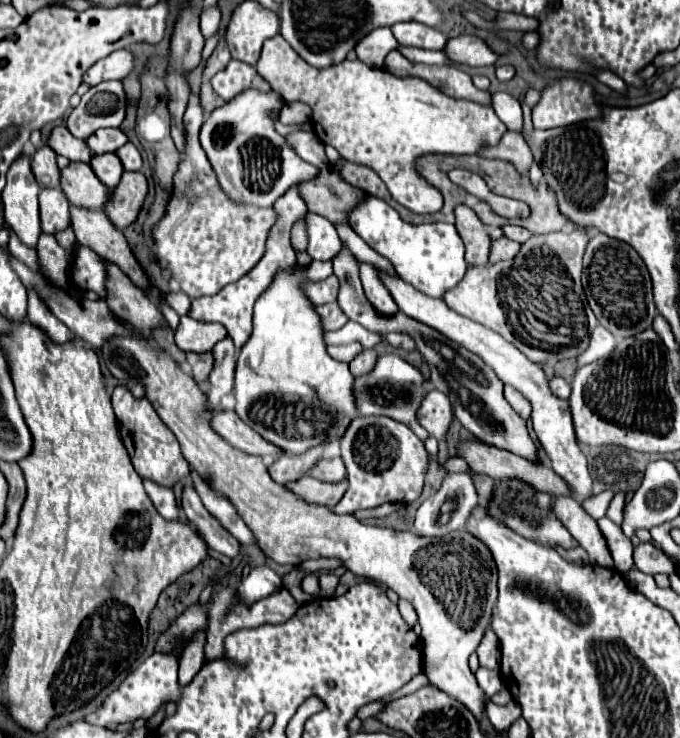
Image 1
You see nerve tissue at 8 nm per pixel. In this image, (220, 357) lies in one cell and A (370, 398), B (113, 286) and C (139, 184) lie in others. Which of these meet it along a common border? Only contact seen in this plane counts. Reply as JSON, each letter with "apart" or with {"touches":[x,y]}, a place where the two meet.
{"A":"apart","B":"apart","C":"apart"}

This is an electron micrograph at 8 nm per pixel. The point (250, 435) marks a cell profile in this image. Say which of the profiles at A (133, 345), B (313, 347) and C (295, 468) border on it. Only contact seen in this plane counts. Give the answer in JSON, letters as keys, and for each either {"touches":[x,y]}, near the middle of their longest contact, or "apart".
{"A":{"touches":[231,444]},"B":{"touches":[258,433]},"C":{"touches":[276,459]}}

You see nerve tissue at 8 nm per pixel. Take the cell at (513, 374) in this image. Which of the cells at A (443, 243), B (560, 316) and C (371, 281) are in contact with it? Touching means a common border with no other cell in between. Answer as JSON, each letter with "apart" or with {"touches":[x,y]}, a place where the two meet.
{"A":{"touches":[412,285]},"B":{"touches":[491,330]},"C":{"touches":[386,288]}}

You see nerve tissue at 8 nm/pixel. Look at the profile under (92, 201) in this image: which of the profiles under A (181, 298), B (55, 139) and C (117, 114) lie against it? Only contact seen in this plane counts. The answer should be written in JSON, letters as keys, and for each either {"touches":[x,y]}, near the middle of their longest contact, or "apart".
{"A":"apart","B":{"touches":[80,161]},"C":"apart"}

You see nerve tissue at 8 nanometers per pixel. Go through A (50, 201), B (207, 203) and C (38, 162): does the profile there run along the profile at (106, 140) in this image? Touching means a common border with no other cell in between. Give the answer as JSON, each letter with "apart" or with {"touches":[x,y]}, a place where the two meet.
{"A":"apart","B":"apart","C":"apart"}

